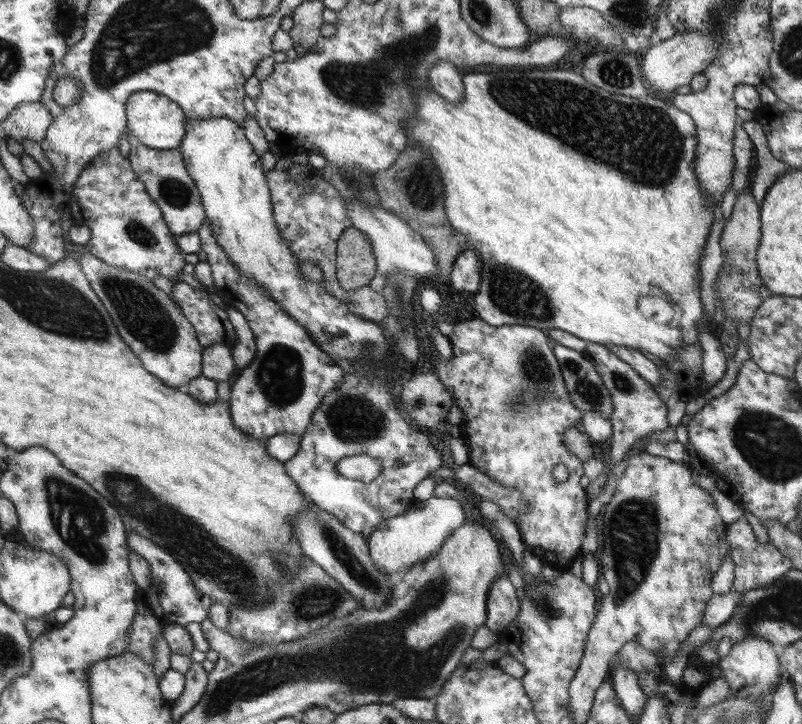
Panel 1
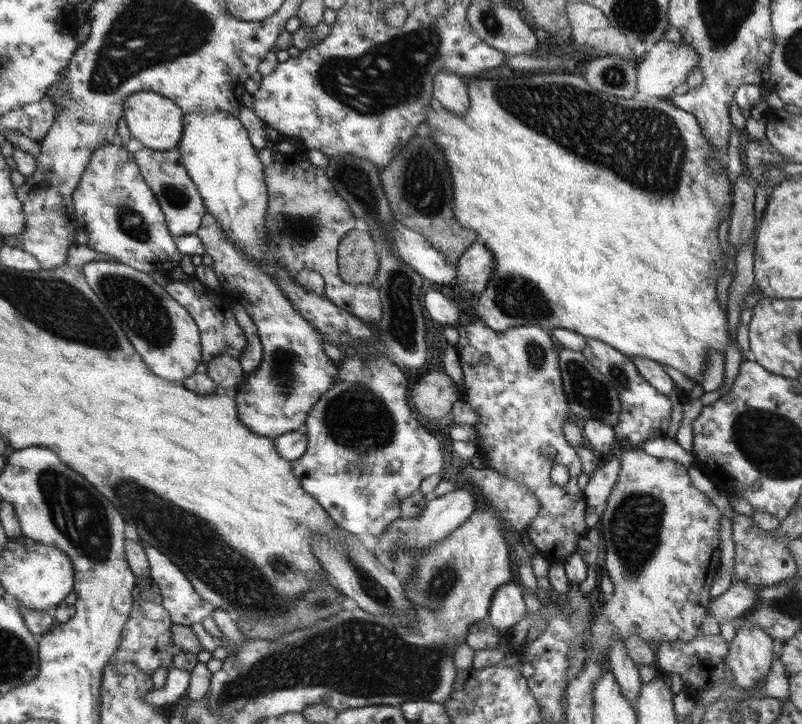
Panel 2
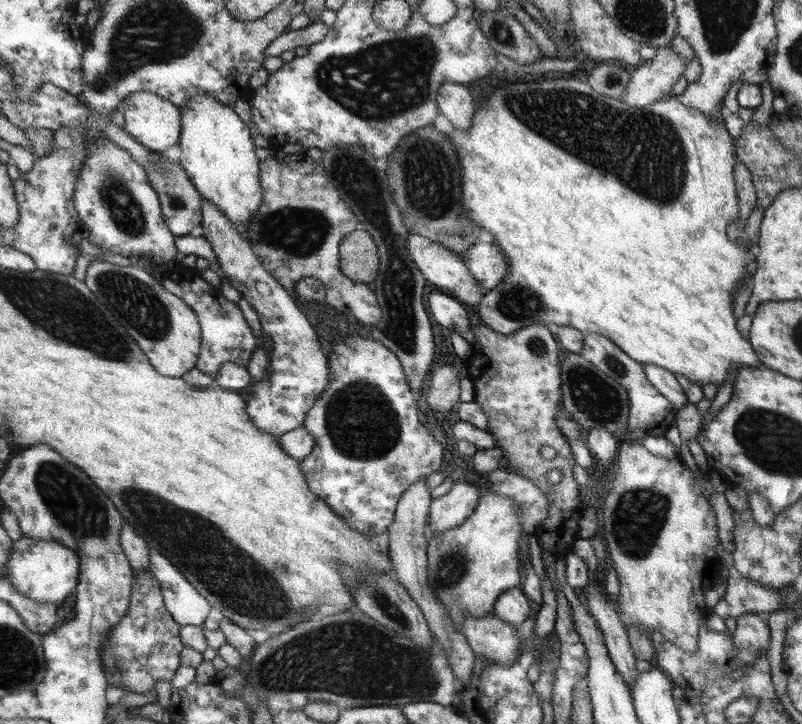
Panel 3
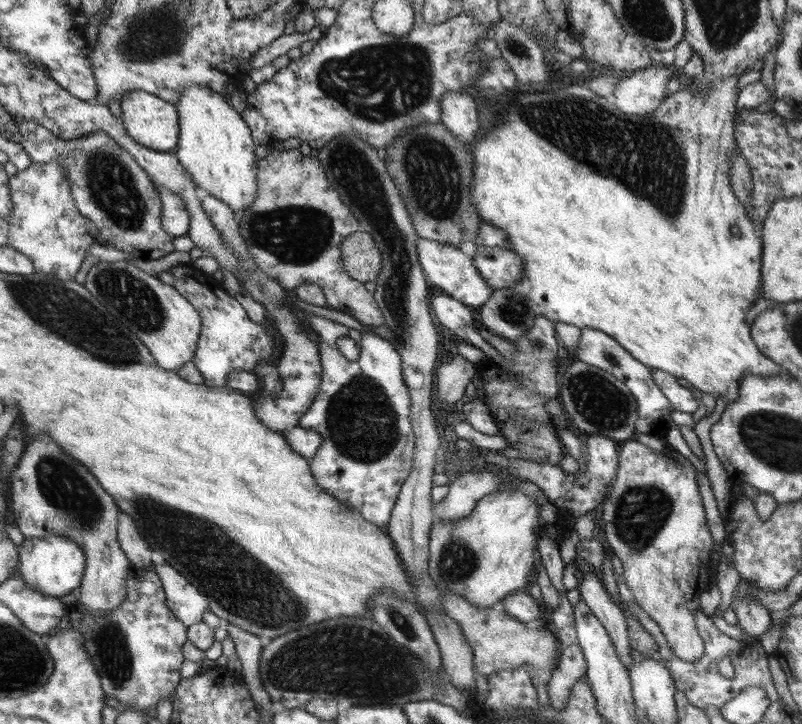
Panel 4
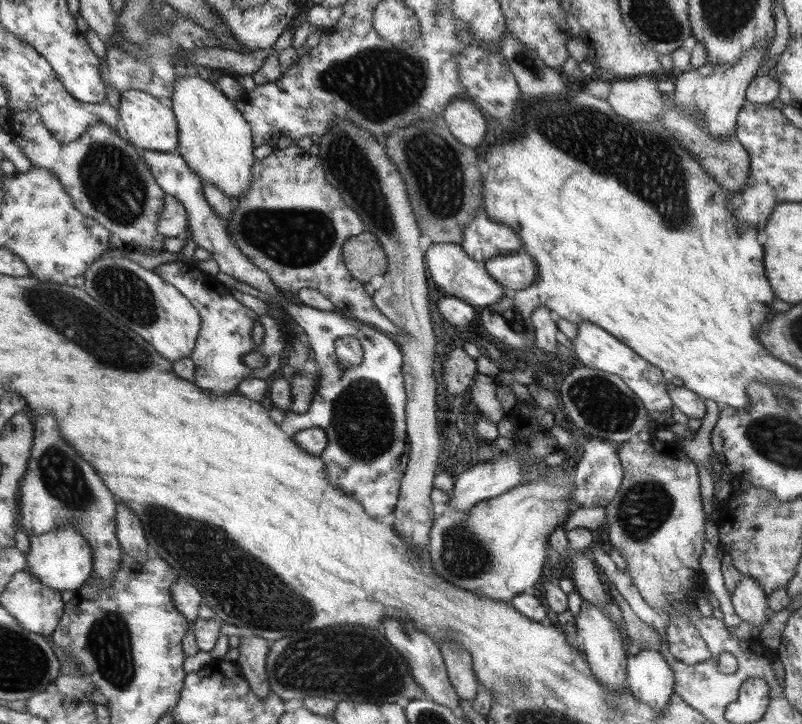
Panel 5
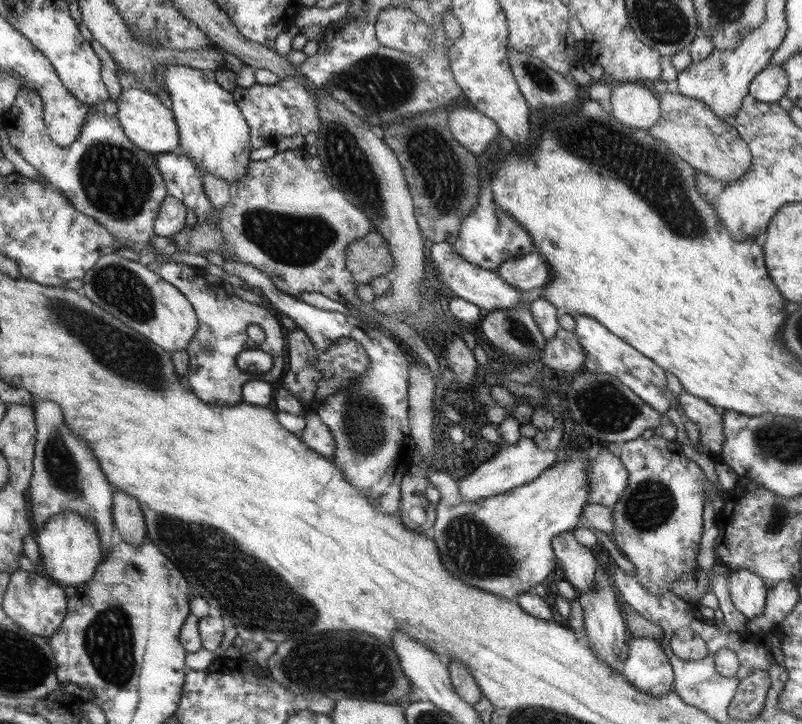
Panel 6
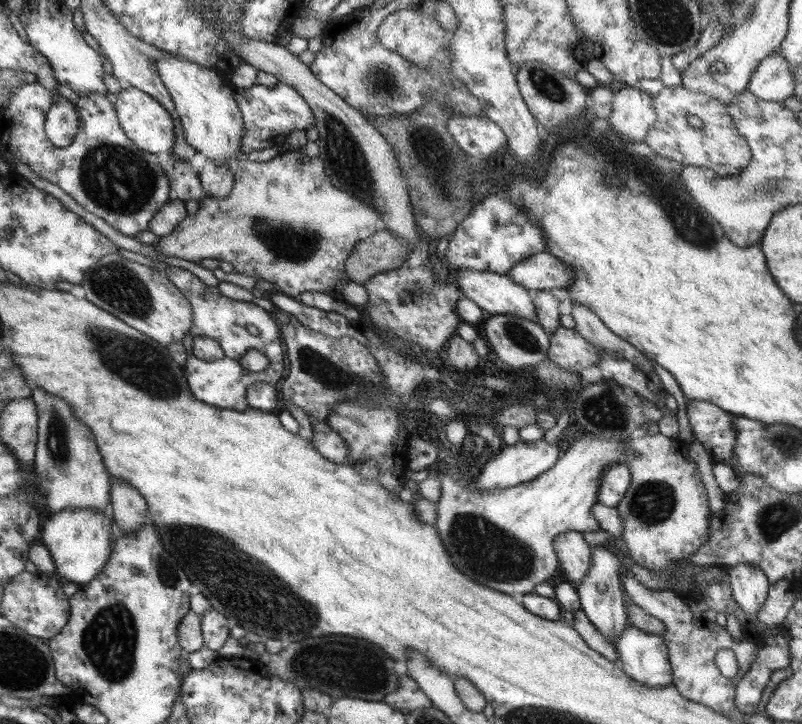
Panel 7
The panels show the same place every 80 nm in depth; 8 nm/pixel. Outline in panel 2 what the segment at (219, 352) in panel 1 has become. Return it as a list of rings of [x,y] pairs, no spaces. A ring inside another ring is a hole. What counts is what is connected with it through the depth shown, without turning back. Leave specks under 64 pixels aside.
[[[228,353],[216,355],[202,370],[216,382],[219,389],[229,392],[240,386],[246,376],[239,360]]]

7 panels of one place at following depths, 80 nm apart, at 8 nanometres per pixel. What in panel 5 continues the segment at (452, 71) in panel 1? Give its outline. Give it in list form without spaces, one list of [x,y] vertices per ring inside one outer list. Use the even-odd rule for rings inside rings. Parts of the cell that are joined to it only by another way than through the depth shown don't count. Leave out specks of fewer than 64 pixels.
[[[470,98],[452,99],[440,115],[462,144],[476,148],[482,142],[487,131],[486,119]]]

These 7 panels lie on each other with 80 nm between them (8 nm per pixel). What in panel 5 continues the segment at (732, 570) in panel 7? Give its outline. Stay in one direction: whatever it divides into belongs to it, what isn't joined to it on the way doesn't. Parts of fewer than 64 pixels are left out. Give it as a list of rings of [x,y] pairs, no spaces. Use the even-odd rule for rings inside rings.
[[[741,574],[740,582],[731,594],[731,603],[744,622],[761,628],[772,614],[767,596],[755,578]]]

